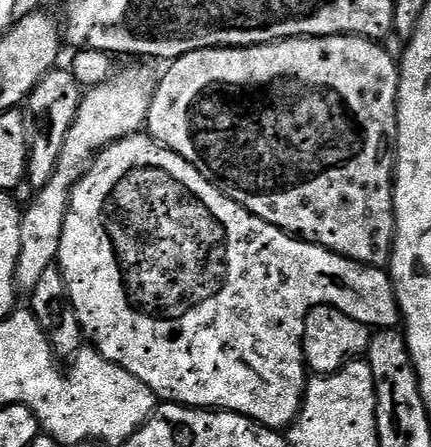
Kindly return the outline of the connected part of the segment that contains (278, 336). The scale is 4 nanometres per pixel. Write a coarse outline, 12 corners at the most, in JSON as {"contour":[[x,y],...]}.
{"contour":[[146,132],[100,149],[57,268],[167,403],[283,431],[318,305],[386,268],[265,223]]}

